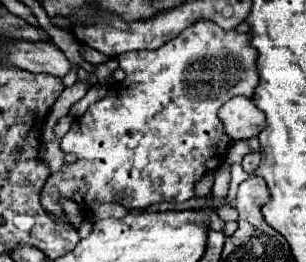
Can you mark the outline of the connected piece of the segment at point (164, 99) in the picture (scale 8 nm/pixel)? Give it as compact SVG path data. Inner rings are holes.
M212 21L194 23L156 51L122 53L118 63L120 69L126 71L126 79L110 89L110 95L92 103L88 111L78 119L76 129L70 129L62 137L60 149L66 155L72 155L72 161L64 163L60 171L46 181L42 189L42 205L62 221L70 223L62 211L62 199L74 201L80 211L88 215L102 203L120 203L134 211L162 201L184 203L192 199L194 185L206 171L214 171L222 165L232 141L226 135L222 121L218 119L218 109L226 99L238 95L248 99L254 97L254 89L258 85L256 59L258 51L250 45L250 33L238 33L234 29L224 31Z

